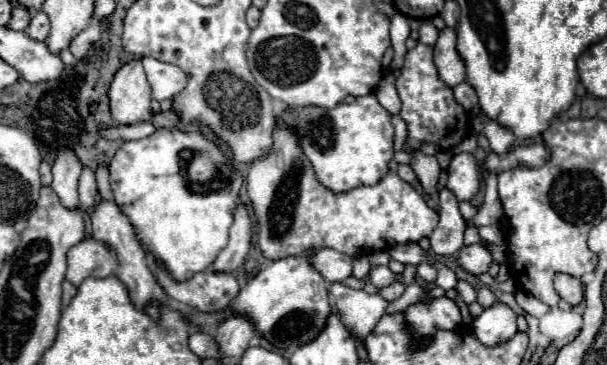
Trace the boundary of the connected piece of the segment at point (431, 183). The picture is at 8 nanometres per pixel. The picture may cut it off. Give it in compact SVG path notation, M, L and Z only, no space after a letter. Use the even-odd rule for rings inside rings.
M397 152L395 160L397 162L405 162L405 164L409 164L415 170L415 174L417 174L423 190L425 190L425 194L431 196L431 194L437 192L437 182L439 182L441 168L439 168L435 156L425 156L421 152L415 154L415 156L407 154L407 152Z

